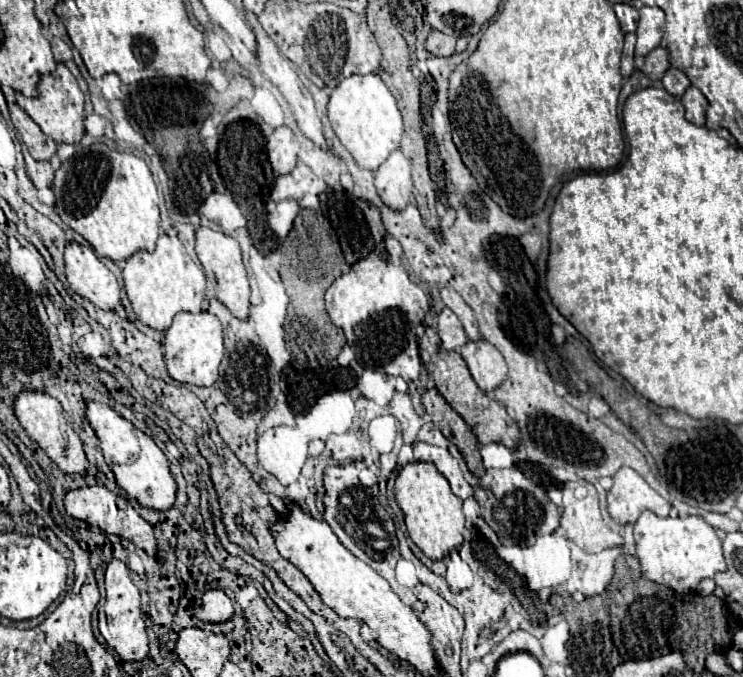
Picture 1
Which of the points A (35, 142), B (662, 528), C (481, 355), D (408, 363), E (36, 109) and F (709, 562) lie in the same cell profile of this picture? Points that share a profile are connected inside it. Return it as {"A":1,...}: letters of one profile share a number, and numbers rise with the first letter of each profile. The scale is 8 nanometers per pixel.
{"A":1,"B":2,"C":3,"D":4,"E":5,"F":2}

